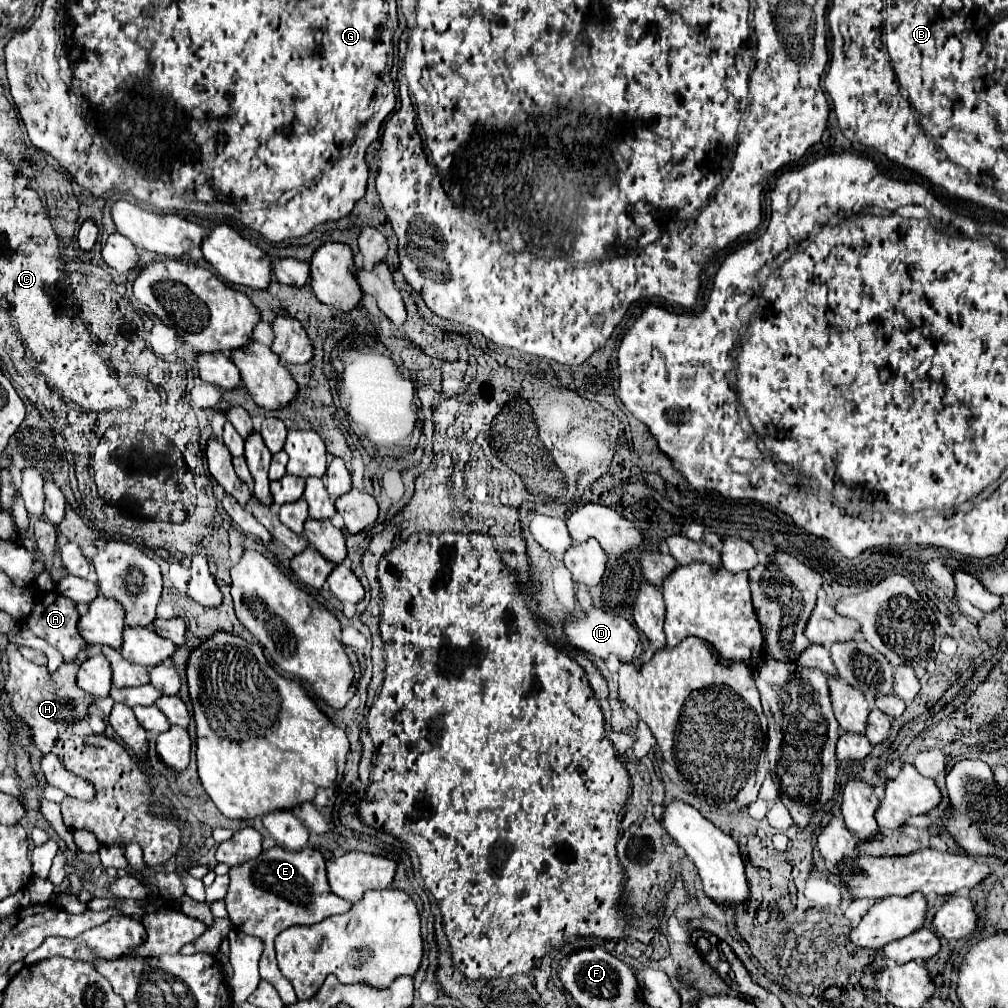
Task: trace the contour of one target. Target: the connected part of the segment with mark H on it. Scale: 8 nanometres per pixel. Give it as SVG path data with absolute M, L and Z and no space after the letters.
M8 643L6 657L8 657L10 673L8 673L6 683L4 683L4 693L10 699L10 707L12 707L14 715L30 727L32 743L42 753L50 753L52 747L54 747L54 739L58 739L66 731L70 719L72 721L74 719L84 719L88 715L88 707L92 703L92 697L86 697L86 693L82 693L82 689L76 687L76 671L88 655L80 653L76 663L62 665L56 671L56 683L50 681L46 667L40 667L40 665L34 665L30 661L26 661L20 655L16 643Z

